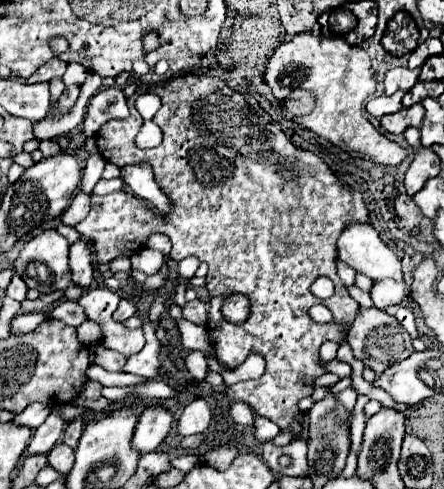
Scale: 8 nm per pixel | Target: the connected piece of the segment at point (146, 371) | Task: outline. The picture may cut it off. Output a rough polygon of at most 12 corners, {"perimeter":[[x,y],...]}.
{"perimeter":[[146,322],[146,346],[130,356],[122,370],[154,378],[158,374],[160,342],[154,324]]}

